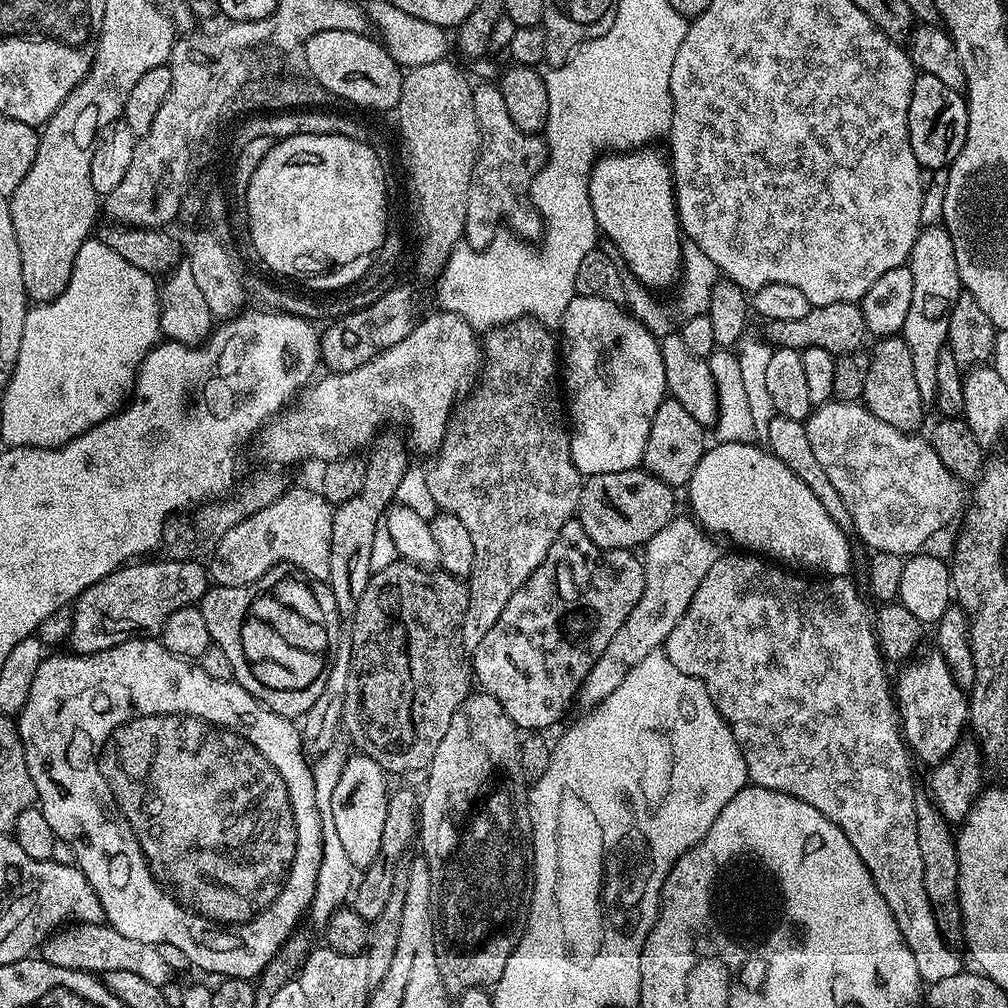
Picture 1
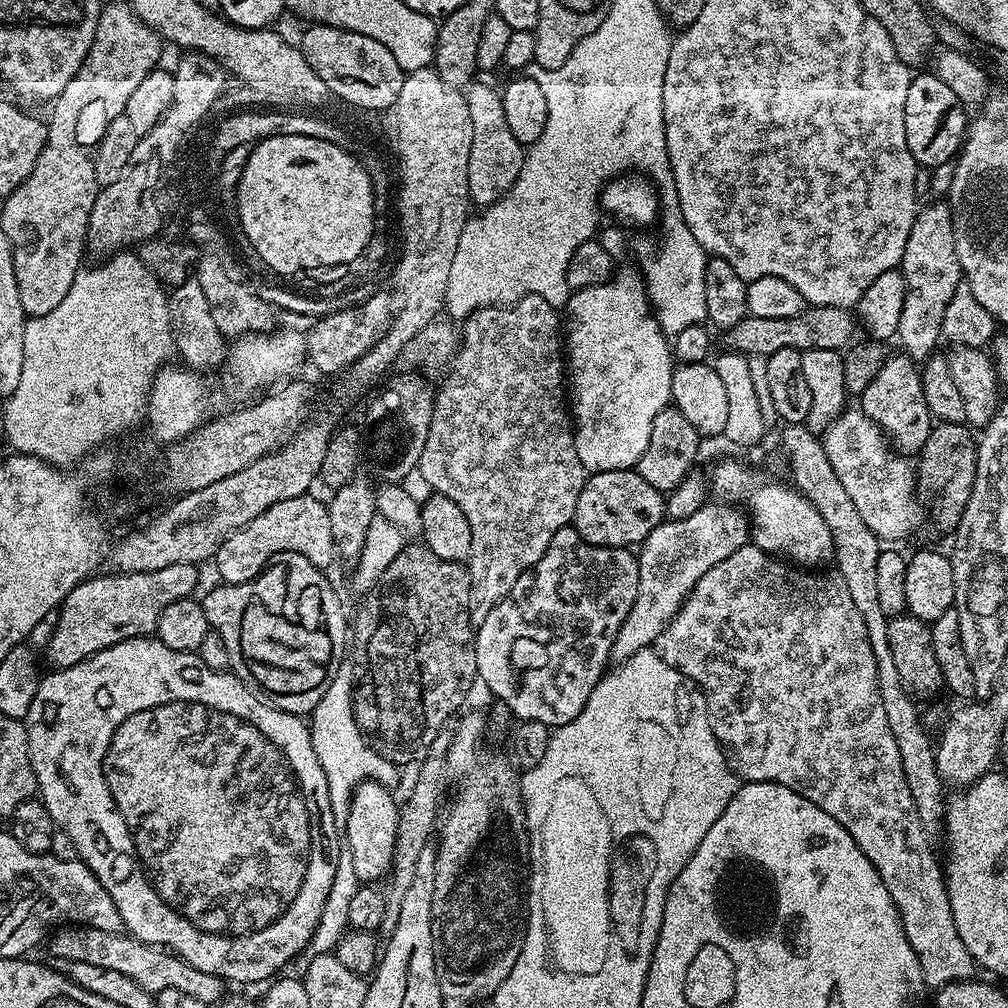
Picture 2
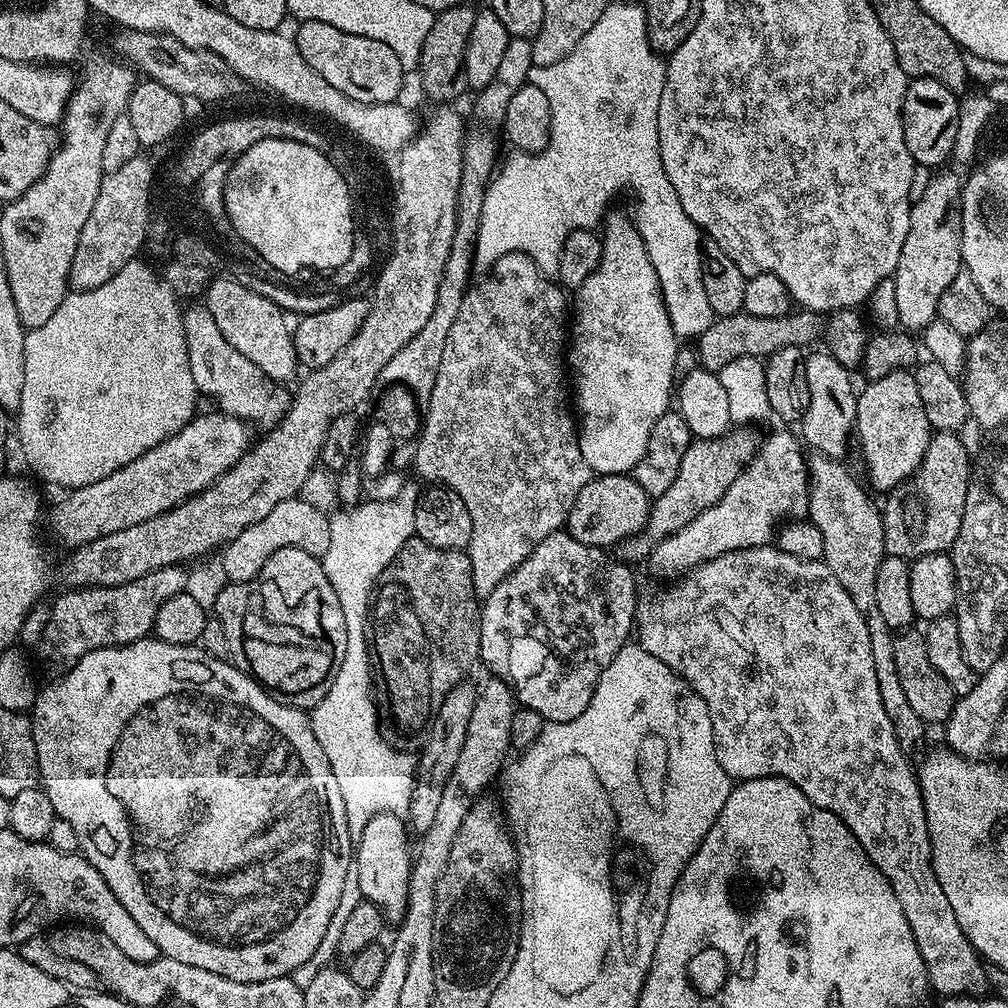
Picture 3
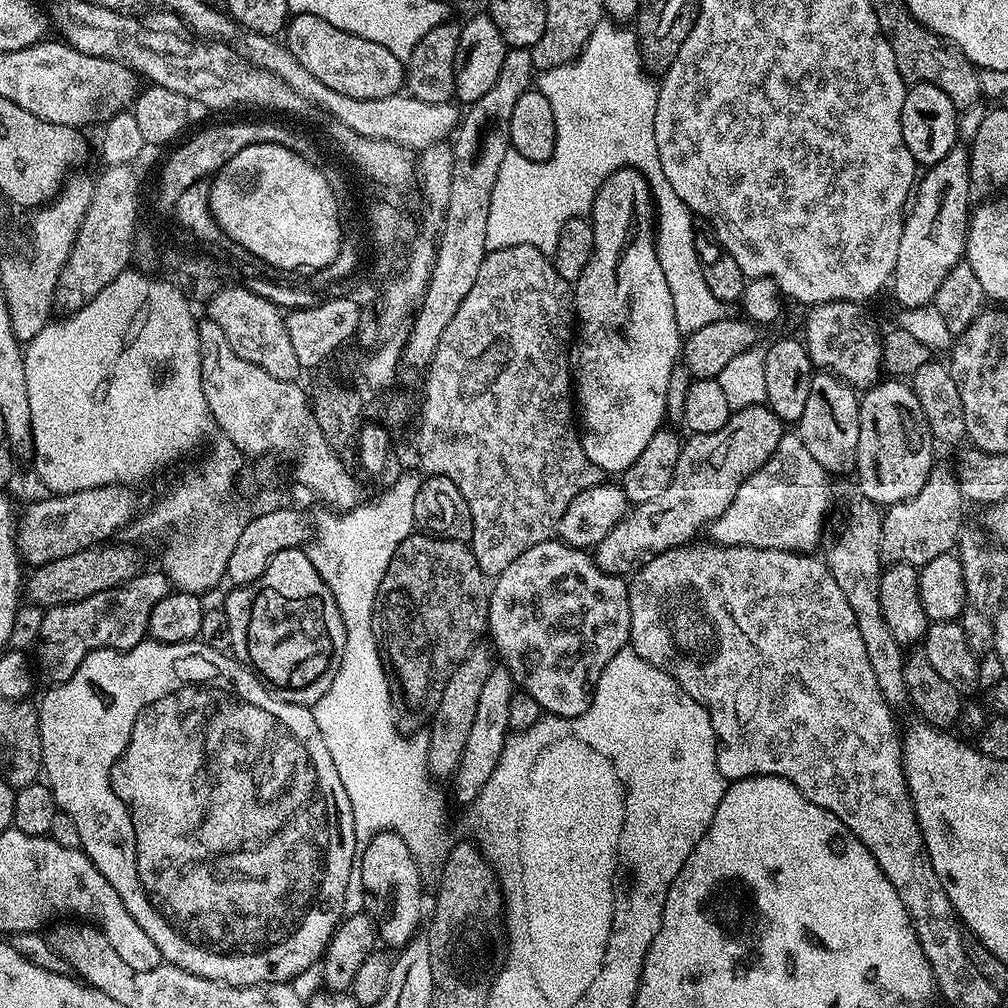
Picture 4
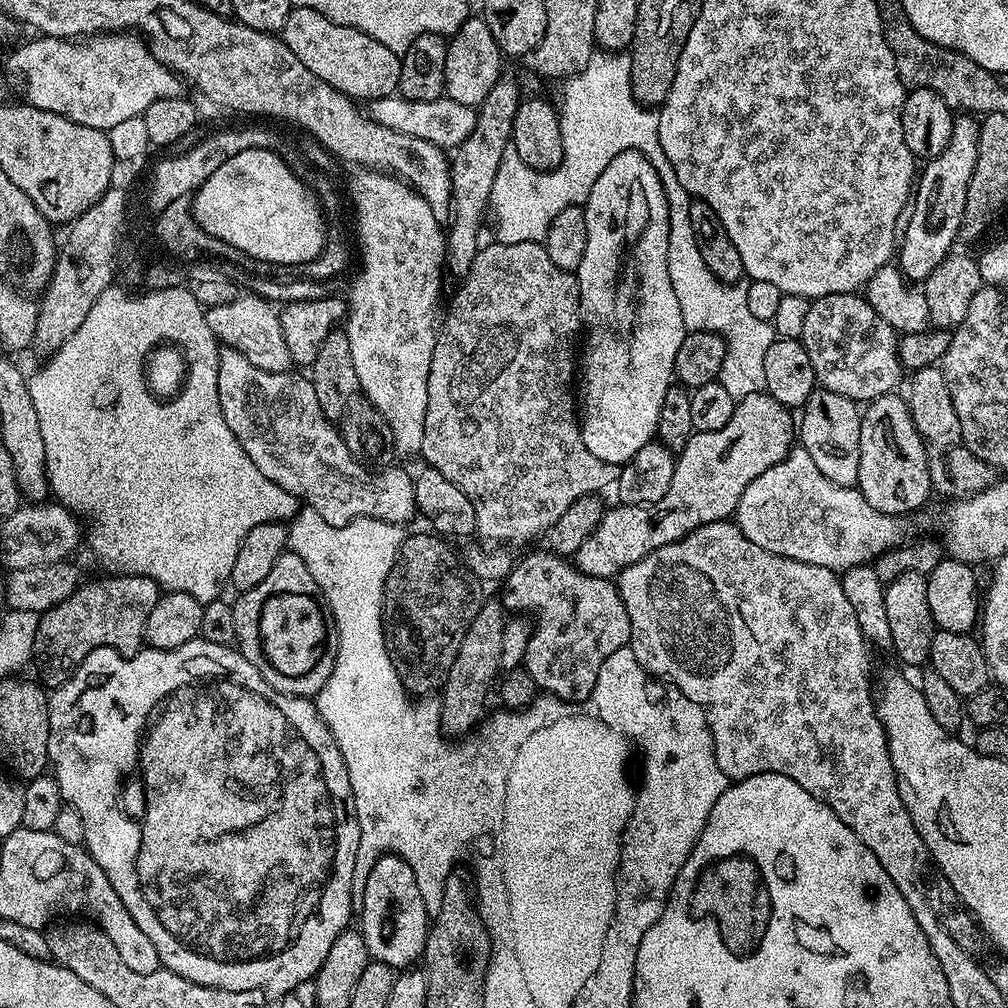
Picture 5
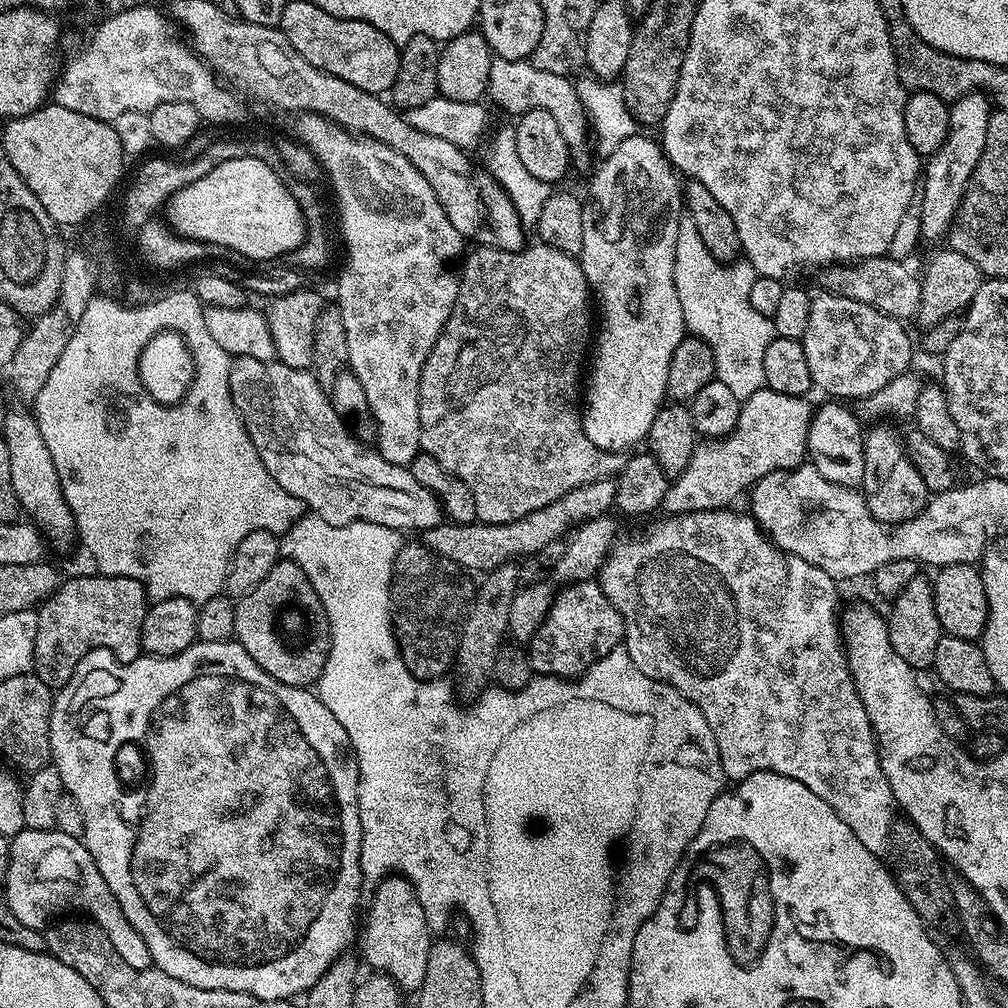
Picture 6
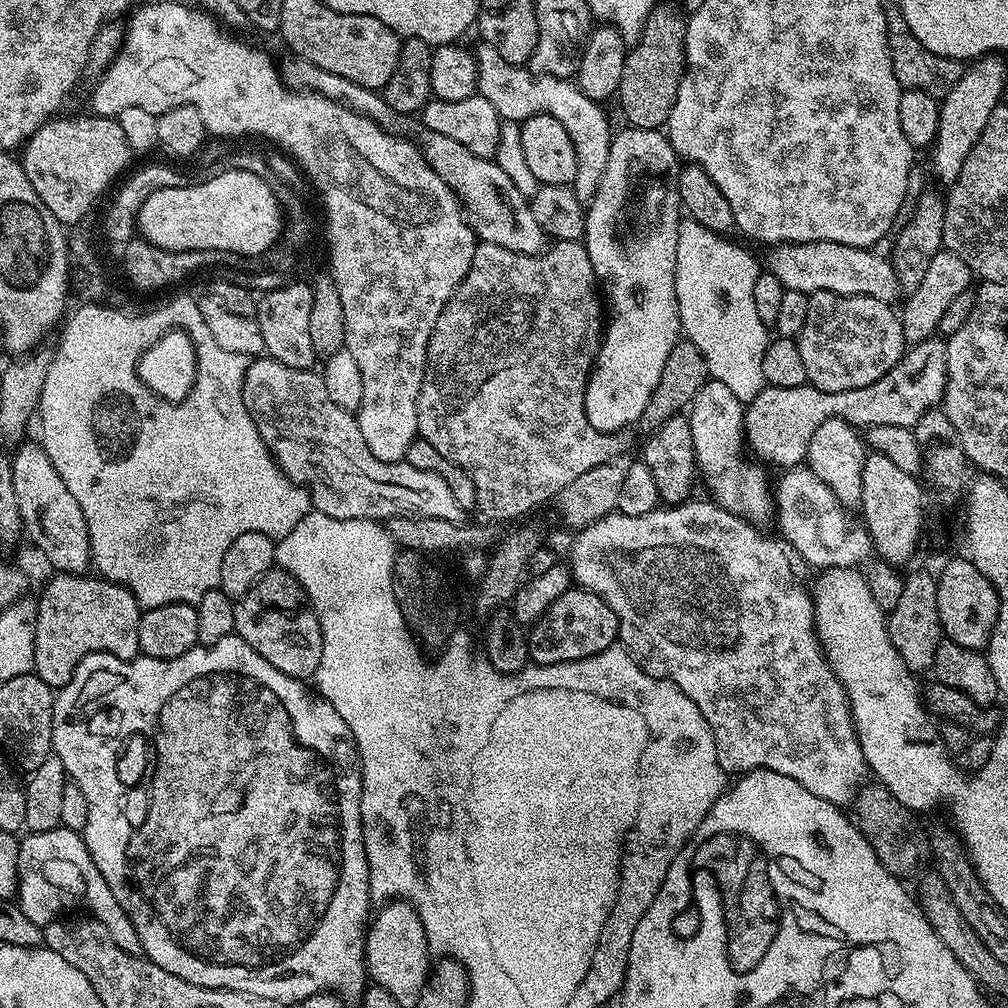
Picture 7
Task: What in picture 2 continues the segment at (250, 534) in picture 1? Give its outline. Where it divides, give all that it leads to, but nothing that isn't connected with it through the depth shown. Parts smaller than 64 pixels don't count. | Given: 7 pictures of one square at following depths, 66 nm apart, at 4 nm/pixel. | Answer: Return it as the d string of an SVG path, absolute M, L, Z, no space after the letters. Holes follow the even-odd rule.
M305 494L298 498L286 498L286 502L278 502L274 506L270 506L270 510L258 514L258 518L254 518L254 522L242 526L237 532L230 534L230 538L226 538L226 542L222 542L222 546L215 554L214 565L216 564L216 572L220 575L219 579L223 583L241 584L250 582L260 575L268 567L272 557L277 556L280 552L297 552L310 558L310 562L314 562L314 566L323 569L329 567L328 563L331 562L332 556L334 560L337 551L334 534L330 534L328 505L323 499L315 500L312 494Z

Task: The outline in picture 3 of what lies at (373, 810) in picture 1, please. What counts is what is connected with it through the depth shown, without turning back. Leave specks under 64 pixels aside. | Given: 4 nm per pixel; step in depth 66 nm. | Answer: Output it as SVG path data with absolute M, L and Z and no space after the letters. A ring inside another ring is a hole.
M379 812L358 833L354 844L354 878L360 887L360 895L378 906L389 925L399 925L406 914L410 894L410 874L413 853L408 852L409 829L405 821L395 812Z

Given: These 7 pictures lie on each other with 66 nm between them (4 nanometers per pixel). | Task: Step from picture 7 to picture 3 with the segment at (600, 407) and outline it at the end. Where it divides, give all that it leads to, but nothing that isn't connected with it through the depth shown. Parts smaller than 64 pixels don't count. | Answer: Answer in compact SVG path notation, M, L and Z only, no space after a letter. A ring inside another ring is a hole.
M612 212L605 218L604 224L598 270L594 270L594 274L590 274L590 278L586 278L586 282L582 282L582 286L574 292L576 321L570 324L566 364L574 389L574 408L579 416L582 458L586 458L593 473L623 476L631 473L642 454L646 454L646 442L650 438L650 430L654 430L654 422L669 411L668 399L674 396L674 362L678 341L676 328L672 325L673 313L668 312L664 305L658 274L654 270L654 262L650 262L644 233L637 221L633 217L631 220L624 212Z

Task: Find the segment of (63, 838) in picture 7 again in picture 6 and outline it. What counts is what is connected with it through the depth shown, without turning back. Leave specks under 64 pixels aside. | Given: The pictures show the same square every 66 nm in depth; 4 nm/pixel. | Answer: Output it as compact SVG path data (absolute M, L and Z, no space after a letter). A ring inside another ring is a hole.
M25 828L17 836L11 837L8 846L8 869L2 888L3 903L8 904L10 910L14 910L15 916L24 925L43 929L61 914L83 914L95 920L106 938L110 938L110 946L118 950L118 955L122 962L126 962L126 966L134 966L134 970L153 967L150 949L146 942L142 942L142 934L138 934L138 930L130 926L126 914L122 914L118 898L110 894L110 886L106 886L106 878L102 878L83 839L55 830L47 832Z

